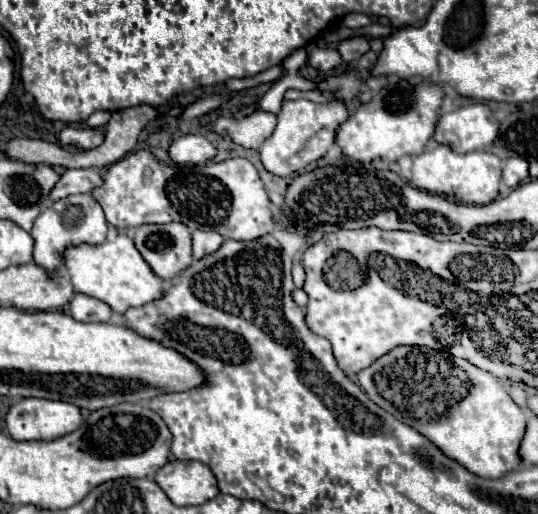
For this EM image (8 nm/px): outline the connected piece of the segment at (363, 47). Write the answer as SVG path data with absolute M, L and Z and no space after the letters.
M354 36L354 38L348 38L348 40L342 40L338 44L338 52L342 56L342 60L346 64L354 64L364 52L368 52L370 46L368 46L368 40L362 38L362 36Z

